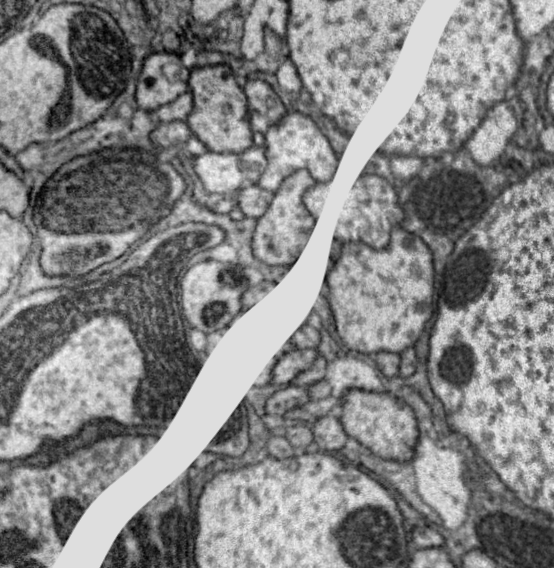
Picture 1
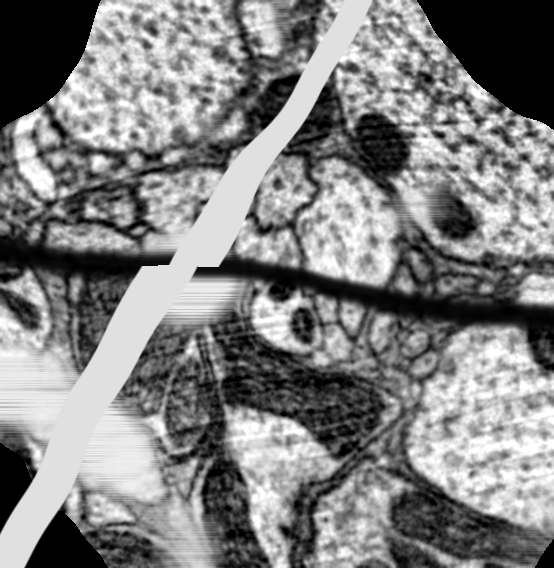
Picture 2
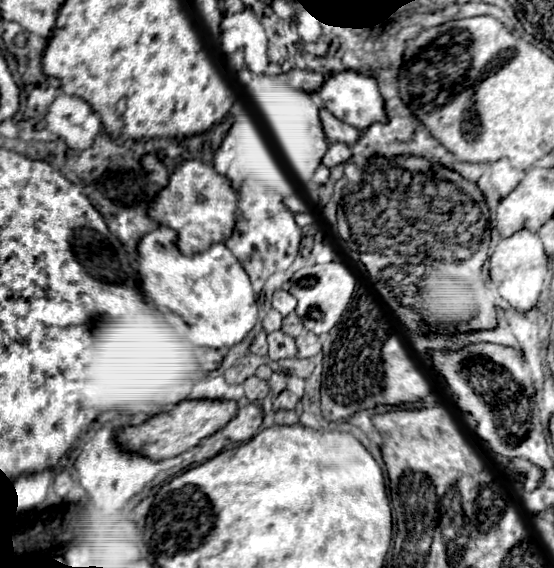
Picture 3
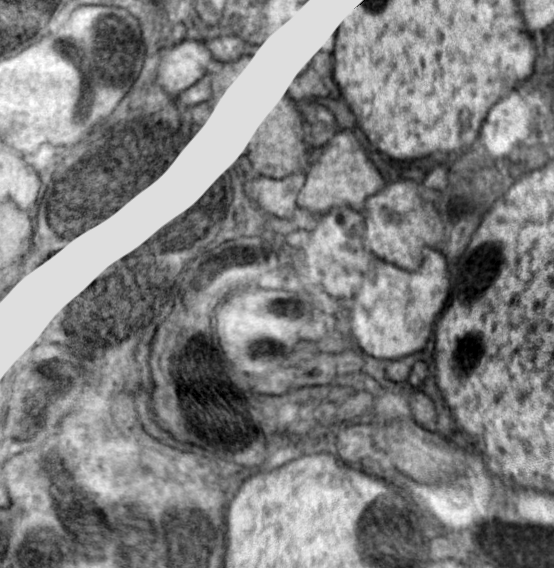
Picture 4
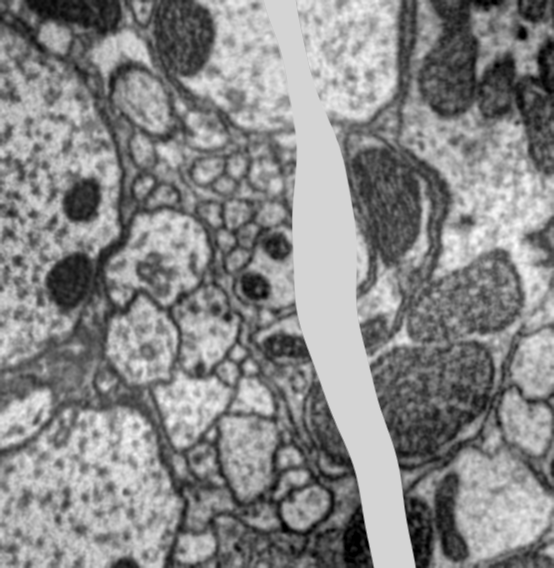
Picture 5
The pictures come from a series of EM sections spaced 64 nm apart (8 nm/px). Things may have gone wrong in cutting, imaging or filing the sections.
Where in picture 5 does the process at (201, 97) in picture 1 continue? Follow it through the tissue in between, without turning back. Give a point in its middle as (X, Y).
(246, 443)

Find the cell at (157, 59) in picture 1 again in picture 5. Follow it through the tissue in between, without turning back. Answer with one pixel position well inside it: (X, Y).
(303, 508)

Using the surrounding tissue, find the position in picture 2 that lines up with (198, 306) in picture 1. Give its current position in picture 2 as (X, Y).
(284, 340)

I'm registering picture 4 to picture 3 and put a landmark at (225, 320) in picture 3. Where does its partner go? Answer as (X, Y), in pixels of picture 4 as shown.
(381, 331)

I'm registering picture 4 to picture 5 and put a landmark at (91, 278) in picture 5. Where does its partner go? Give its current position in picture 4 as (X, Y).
(463, 274)

